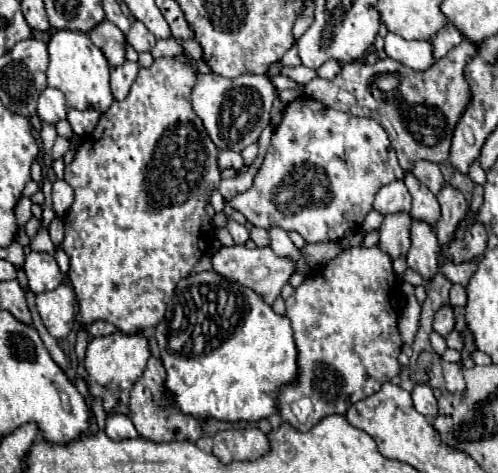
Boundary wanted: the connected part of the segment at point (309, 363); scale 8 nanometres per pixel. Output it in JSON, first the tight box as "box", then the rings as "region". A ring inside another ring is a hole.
{"box":[278,245,402,427],"region":[[[376,245],[370,249],[350,247],[320,271],[322,273],[312,273],[294,289],[294,295],[286,299],[286,317],[292,323],[298,349],[298,377],[292,383],[282,385],[278,391],[280,399],[286,403],[300,399],[300,395],[306,395],[312,401],[312,415],[308,419],[310,427],[326,415],[344,415],[350,405],[380,391],[386,381],[400,373],[396,359],[402,347],[398,333],[398,281],[388,255],[384,255]]]}

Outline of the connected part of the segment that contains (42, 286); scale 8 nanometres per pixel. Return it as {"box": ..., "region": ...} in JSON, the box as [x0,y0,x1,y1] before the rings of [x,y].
{"box":[24,251,64,295],"region":[[[32,251],[30,255],[26,255],[24,271],[28,277],[28,287],[36,295],[56,289],[64,279],[62,271],[58,269],[58,265],[50,253],[34,253]]]}

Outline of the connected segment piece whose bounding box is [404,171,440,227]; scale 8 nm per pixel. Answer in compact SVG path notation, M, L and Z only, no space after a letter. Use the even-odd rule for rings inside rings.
M412 171L404 173L404 185L408 187L408 191L412 195L412 211L410 211L410 215L414 219L428 221L434 227L436 219L440 217L440 205L438 205L436 197L428 191L428 187L424 183L420 183L414 177Z

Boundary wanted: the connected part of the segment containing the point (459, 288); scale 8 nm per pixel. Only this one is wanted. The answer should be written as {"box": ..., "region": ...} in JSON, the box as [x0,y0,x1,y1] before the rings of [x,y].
{"box":[450,285,466,307],"region":[[[452,285],[450,289],[450,305],[456,307],[456,305],[466,305],[466,291],[464,291],[464,285]]]}

